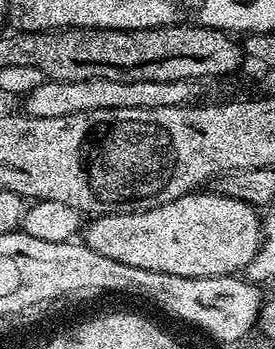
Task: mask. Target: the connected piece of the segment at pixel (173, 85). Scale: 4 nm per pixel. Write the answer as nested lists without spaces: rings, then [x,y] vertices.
[[[89,78],[85,82],[65,82],[44,79],[41,86],[26,93],[21,100],[24,113],[33,118],[61,118],[69,114],[81,114],[93,110],[157,110],[190,105],[191,96],[199,96],[205,88],[202,80],[178,80],[177,82],[109,82],[109,78]]]

